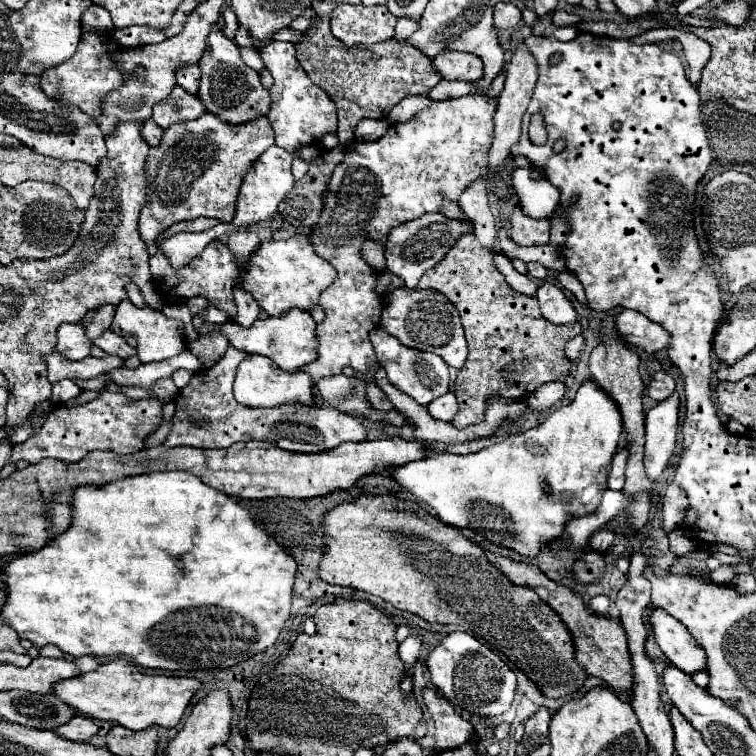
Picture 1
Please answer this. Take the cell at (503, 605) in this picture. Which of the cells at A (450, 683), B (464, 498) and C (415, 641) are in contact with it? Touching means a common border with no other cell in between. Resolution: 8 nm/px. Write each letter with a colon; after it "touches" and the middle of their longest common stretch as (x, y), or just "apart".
A: touches (470, 632)
B: touches (438, 516)
C: apart

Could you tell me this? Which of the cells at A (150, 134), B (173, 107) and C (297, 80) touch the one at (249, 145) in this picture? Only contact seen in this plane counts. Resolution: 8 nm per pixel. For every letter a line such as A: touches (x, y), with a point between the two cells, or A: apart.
A: touches (159, 141)
B: touches (193, 119)
C: touches (271, 128)

